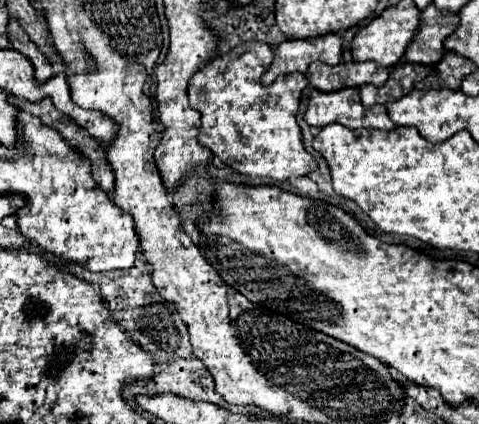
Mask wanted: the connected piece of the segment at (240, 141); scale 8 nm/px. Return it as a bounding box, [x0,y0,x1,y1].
[188,44,318,182]

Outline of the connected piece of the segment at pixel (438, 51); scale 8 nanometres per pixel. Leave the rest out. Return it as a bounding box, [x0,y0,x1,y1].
[406,4,458,66]

